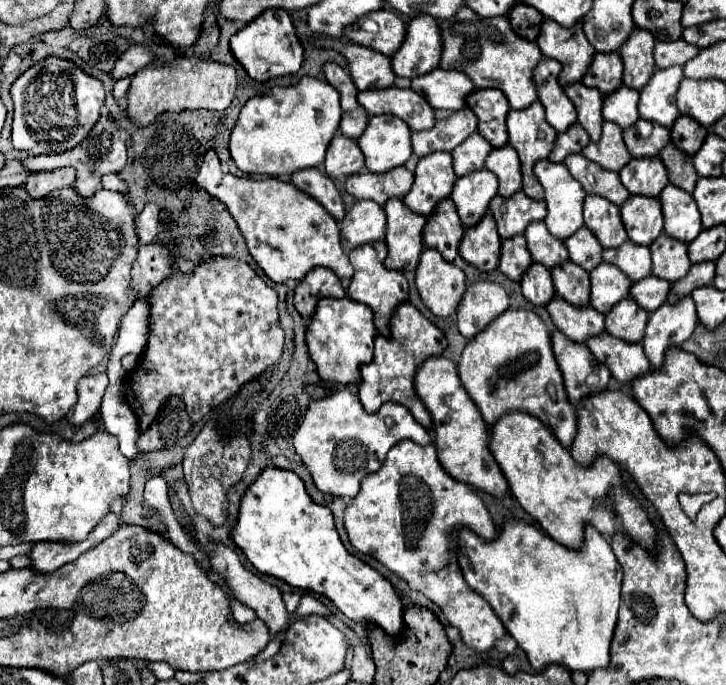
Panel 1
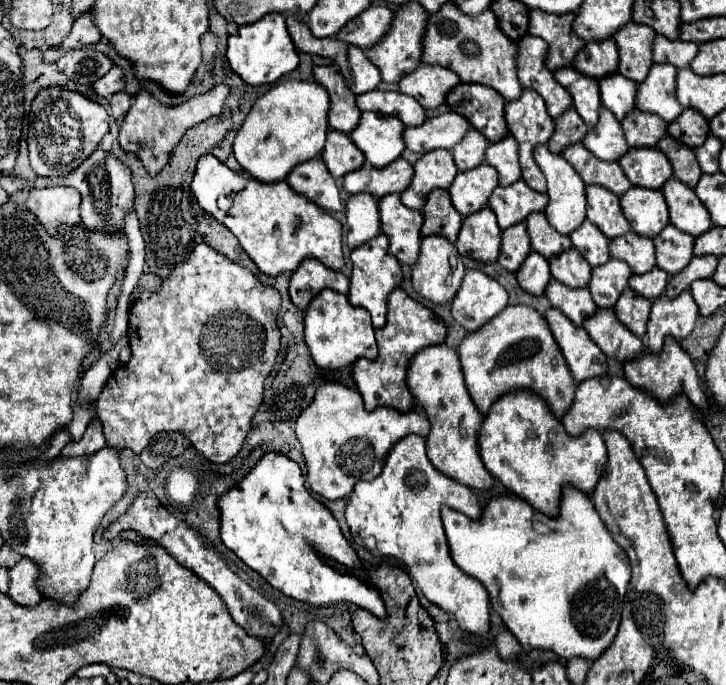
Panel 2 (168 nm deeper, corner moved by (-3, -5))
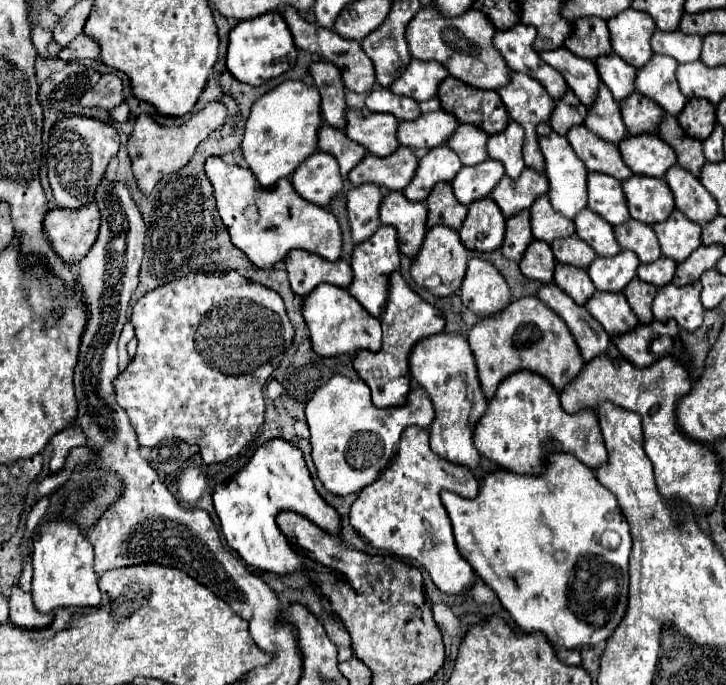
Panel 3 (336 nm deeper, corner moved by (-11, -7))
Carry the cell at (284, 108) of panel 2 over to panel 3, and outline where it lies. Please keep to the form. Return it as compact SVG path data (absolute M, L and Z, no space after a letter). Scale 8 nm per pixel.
M286 80L270 92L262 94L252 104L242 140L244 158L256 180L268 188L280 178L290 176L310 154L318 150L316 134L320 124L320 92L312 84Z

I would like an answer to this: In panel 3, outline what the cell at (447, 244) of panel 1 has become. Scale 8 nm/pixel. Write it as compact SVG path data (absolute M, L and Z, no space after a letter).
M440 182L432 188L430 196L426 198L426 206L428 206L428 222L426 222L428 228L432 228L434 224L444 224L454 230L460 230L468 212L468 208L454 198L452 186L448 182Z

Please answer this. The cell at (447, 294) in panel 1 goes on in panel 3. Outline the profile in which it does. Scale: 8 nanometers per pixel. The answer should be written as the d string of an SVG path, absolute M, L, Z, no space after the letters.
M436 226L436 228L430 228L430 230L426 232L424 242L422 242L422 248L420 248L418 256L416 256L414 262L412 262L410 274L412 274L414 282L420 284L420 286L422 286L422 282L424 282L424 278L434 276L434 274L440 276L440 282L442 282L442 284L440 284L438 288L434 288L432 292L434 292L436 296L450 296L450 294L454 294L454 292L460 288L460 284L462 284L462 280L464 280L466 264L468 264L468 250L466 250L464 244L460 242L458 232L452 230L452 228Z

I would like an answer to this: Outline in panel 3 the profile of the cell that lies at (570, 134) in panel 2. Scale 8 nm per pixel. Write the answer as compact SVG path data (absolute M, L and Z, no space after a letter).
M568 88L560 100L554 100L554 112L552 112L550 126L558 134L564 136L572 126L578 126L584 122L586 112L588 110L584 108L584 104L580 104L580 100L576 100L576 96L572 96L572 92Z

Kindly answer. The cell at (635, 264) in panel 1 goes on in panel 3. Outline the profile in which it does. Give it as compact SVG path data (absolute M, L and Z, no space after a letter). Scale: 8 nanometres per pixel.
M628 220L628 224L614 226L614 236L616 236L620 248L636 252L642 264L648 264L662 256L660 244L656 240L652 226L640 224L638 220Z

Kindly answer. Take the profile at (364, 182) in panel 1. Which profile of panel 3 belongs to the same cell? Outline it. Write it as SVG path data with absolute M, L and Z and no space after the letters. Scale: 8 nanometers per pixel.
M400 146L396 152L384 158L372 154L364 156L360 164L356 164L350 170L348 178L354 186L372 182L378 186L386 186L388 190L404 190L406 184L412 180L416 168L418 168L418 160L412 154L412 150Z

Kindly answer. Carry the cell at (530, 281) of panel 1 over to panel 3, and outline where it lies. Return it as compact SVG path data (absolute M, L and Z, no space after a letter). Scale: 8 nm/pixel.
M532 240L530 248L524 252L522 260L518 262L522 274L532 280L540 280L544 284L552 282L554 268L556 268L556 258L552 256L550 244L544 244L542 240Z

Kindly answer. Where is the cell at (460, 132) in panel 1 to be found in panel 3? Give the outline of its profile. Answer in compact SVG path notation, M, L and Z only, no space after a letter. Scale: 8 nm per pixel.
M426 112L420 114L416 120L406 120L398 124L398 142L400 146L408 148L436 148L440 144L446 144L450 134L456 130L458 120L444 112Z

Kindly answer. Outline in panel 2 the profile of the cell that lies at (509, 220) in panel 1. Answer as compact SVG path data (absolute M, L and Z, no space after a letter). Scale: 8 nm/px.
M518 180L506 188L498 186L488 200L488 206L494 210L502 230L524 222L532 212L542 212L546 204L548 196L528 188L524 180Z

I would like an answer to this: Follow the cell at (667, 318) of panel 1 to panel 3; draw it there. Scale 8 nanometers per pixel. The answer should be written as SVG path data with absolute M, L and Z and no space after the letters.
M666 284L658 290L652 312L654 318L664 320L676 320L680 328L686 328L694 332L702 324L702 302L700 302L700 290L702 284L688 284L688 288L676 288L674 284Z

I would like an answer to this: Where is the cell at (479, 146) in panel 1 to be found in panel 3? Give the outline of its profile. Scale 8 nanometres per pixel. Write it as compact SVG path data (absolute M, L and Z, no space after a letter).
M460 124L446 144L458 154L464 166L472 166L488 158L486 142L488 142L488 134L484 130L472 124Z

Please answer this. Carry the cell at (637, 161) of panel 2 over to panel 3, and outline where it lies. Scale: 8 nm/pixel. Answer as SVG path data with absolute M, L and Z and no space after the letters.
M626 136L620 144L620 154L624 164L642 176L662 178L666 170L676 164L676 154L672 148L660 140L660 136Z

